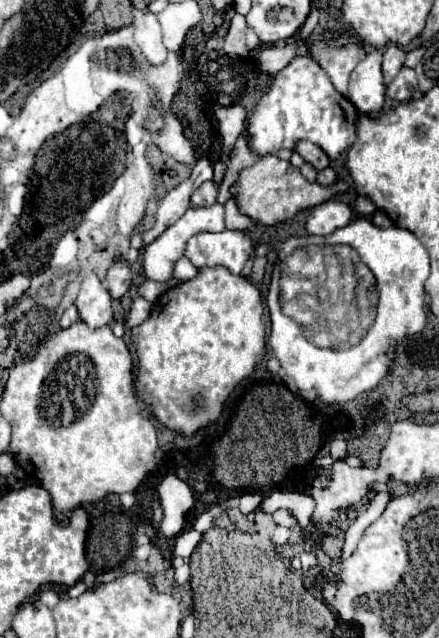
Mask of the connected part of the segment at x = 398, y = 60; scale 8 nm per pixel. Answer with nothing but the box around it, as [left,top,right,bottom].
[383,43,405,83]

